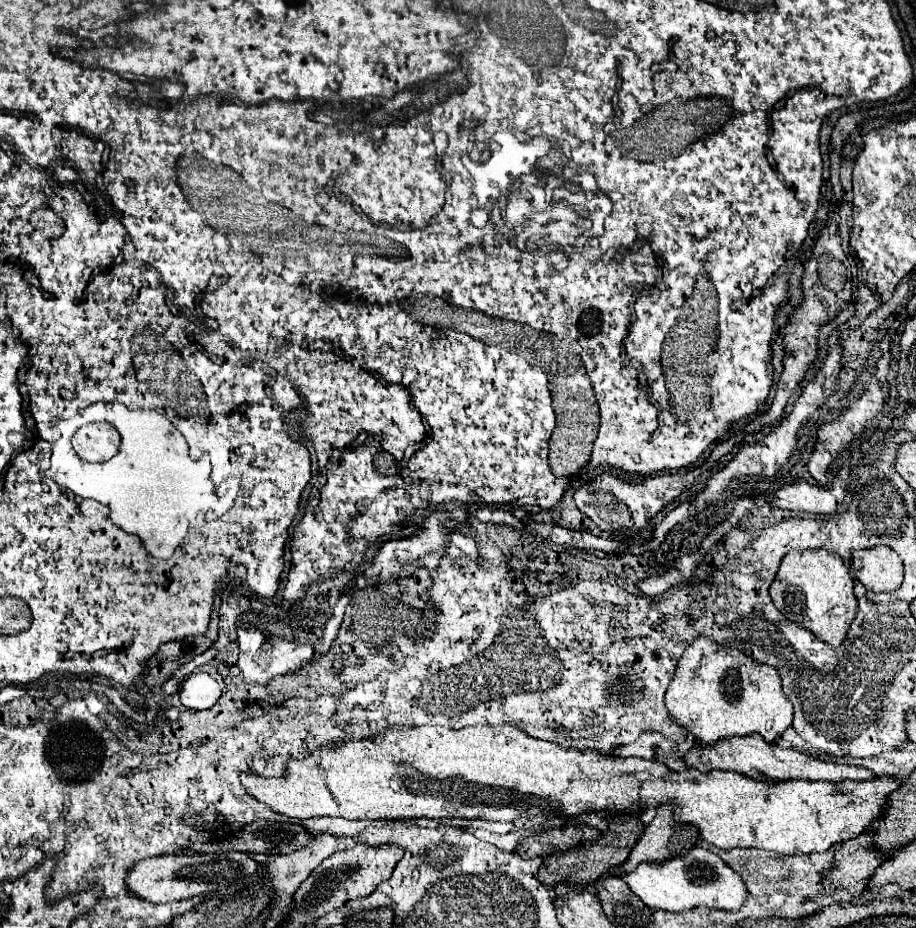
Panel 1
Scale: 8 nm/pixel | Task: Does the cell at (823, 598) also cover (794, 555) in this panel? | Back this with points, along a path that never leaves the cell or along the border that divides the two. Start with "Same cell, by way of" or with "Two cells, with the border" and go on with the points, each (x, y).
Same cell, by way of (814, 589)

